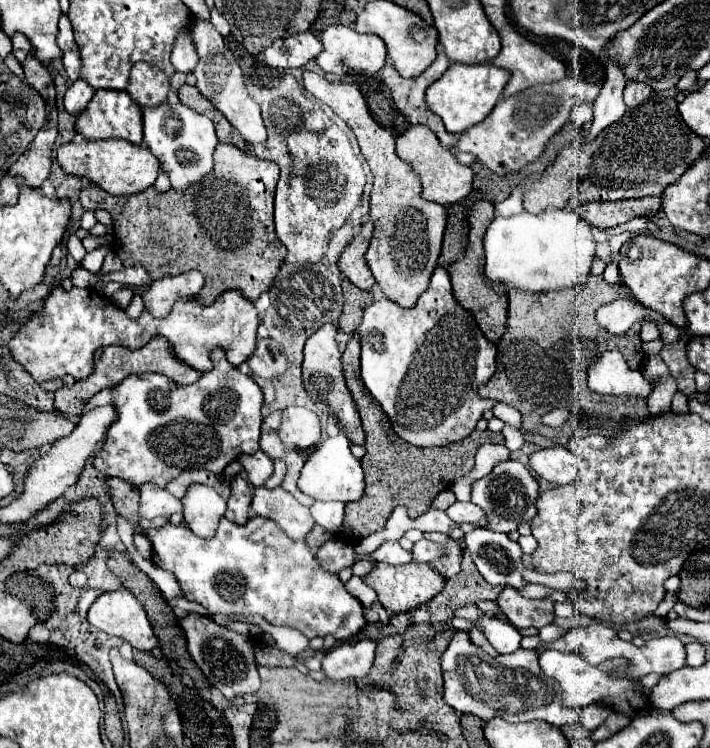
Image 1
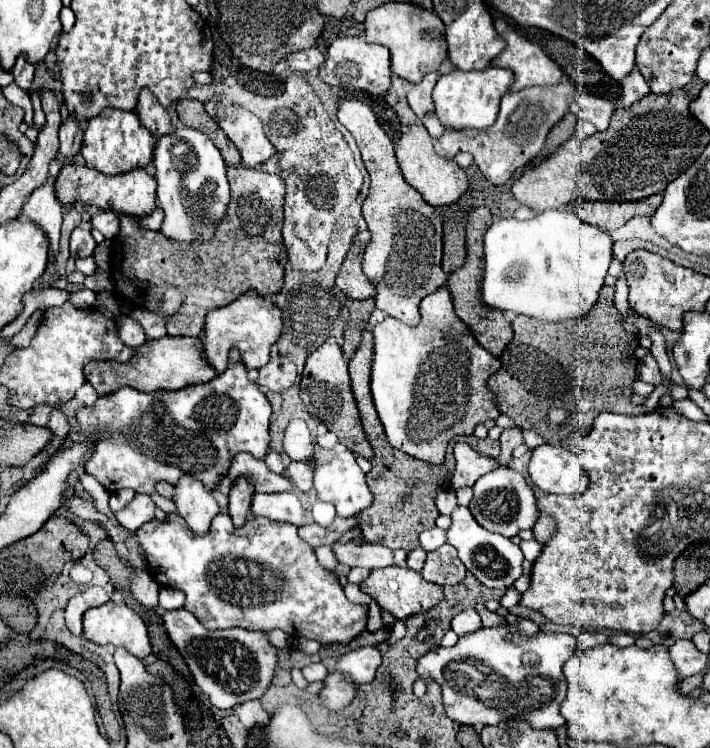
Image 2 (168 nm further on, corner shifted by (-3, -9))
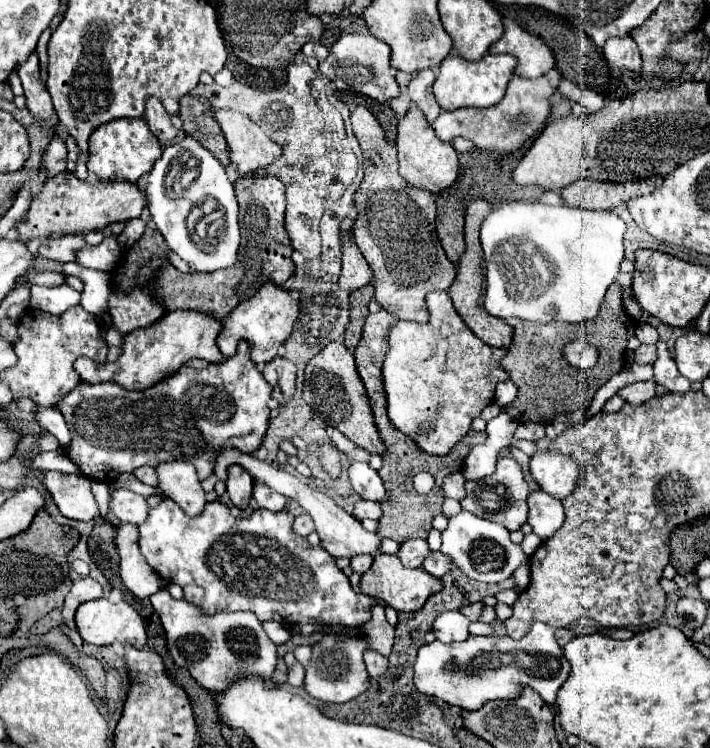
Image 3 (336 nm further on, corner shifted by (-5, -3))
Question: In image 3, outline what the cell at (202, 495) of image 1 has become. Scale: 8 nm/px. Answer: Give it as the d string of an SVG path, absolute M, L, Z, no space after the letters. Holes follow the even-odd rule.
M176 461L176 463L162 463L156 467L158 473L158 487L166 497L176 501L188 517L196 517L206 507L206 491L202 489L196 469L192 463Z

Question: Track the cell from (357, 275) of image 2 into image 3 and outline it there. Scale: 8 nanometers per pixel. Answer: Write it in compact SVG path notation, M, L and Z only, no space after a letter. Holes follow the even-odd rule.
M346 217L340 227L342 231L342 273L338 279L340 287L346 291L362 289L372 281L372 269L362 257L360 249L356 247L352 229L354 229L354 219Z

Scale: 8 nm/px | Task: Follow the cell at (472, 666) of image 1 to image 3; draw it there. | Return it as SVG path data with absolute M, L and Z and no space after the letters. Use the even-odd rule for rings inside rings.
M534 621L522 639L470 635L462 643L432 641L418 649L414 663L414 685L424 695L434 695L464 711L476 711L488 701L516 699L522 689L534 689L550 707L556 707L556 693L570 675L570 663L562 655L554 639L554 629Z

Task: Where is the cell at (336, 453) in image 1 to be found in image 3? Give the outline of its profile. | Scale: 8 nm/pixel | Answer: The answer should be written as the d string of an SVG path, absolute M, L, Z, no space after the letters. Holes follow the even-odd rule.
M358 461L350 463L348 477L350 477L350 483L352 483L352 487L360 499L368 499L368 501L386 499L382 479L378 477L378 473L368 463L358 463Z

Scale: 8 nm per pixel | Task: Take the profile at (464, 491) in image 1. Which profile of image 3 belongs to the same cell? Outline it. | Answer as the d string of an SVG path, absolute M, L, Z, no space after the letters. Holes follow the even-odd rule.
M460 511L448 521L448 527L442 531L442 553L452 557L454 565L470 579L484 581L484 583L498 583L508 579L514 569L528 563L522 547L512 543L510 533L506 527L492 523L488 519L476 517L470 511Z

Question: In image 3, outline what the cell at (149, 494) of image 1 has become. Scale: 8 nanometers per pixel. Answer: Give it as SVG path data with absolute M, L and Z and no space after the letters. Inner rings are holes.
M116 489L110 501L110 507L118 521L122 523L144 523L150 511L150 505L146 503L146 497L130 491L130 489Z

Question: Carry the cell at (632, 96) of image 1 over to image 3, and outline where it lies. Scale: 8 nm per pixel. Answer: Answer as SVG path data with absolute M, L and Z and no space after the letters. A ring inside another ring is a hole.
M610 39L604 47L604 57L610 65L618 69L632 69L640 71L640 51L634 39Z

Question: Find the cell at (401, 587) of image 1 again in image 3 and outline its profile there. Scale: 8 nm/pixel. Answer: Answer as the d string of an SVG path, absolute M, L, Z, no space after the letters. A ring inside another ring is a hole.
M380 553L380 555L374 557L372 567L362 575L360 591L370 595L370 597L376 597L376 599L384 601L386 605L390 605L392 609L396 609L400 613L400 611L420 609L430 595L442 591L442 581L432 577L430 573L426 573L422 567L418 567L418 569L404 567L402 561L396 555L382 555Z

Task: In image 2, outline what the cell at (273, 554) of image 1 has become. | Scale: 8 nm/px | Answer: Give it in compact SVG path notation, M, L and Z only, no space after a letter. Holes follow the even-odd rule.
M170 513L164 521L154 519L142 525L136 531L136 537L146 555L152 577L162 587L176 587L184 591L184 609L208 629L282 629L290 637L308 637L322 645L346 645L366 629L366 605L354 605L346 599L336 575L316 561L314 549L298 537L294 525L276 523L266 517L250 517L242 527L234 527L230 515L218 513L206 535L194 535L178 513Z

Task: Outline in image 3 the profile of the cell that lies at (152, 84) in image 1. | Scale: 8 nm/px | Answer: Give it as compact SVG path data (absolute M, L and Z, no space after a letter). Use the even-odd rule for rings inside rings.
M148 97L146 99L146 111L144 111L144 119L150 127L150 131L158 137L160 143L172 141L178 135L178 129L172 125L170 115L166 113L164 105L156 99L156 97Z

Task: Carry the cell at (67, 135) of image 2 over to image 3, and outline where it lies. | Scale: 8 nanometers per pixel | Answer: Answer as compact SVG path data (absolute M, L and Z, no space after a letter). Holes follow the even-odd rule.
M52 137L46 153L44 153L44 159L46 159L46 171L48 171L48 177L54 177L62 171L66 171L66 163L68 163L68 149L66 149L66 141L62 137Z

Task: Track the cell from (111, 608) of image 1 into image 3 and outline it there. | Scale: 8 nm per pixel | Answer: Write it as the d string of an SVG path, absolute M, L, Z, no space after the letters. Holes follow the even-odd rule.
M102 597L102 599L94 599L94 601L88 601L88 603L82 603L78 607L78 611L76 611L76 625L78 625L78 633L82 635L82 639L86 643L92 643L92 645L112 645L116 641L120 641L120 643L128 641L134 647L144 647L146 641L148 641L142 617L126 601L110 603L106 597Z

